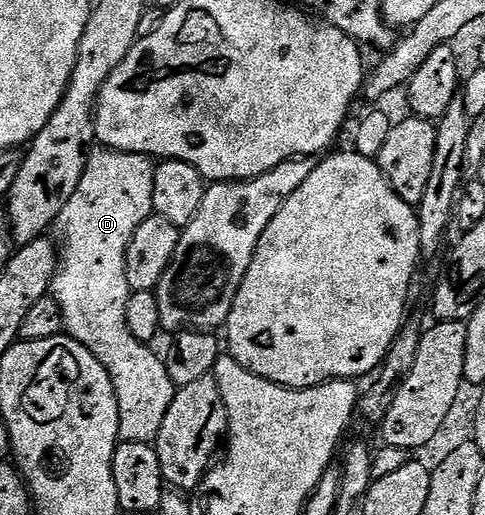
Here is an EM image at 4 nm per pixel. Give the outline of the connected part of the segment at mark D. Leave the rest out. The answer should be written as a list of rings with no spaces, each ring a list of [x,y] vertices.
[[[110,149],[92,150],[87,157],[85,173],[77,189],[73,189],[73,197],[65,201],[65,209],[61,209],[57,220],[57,243],[61,250],[59,267],[49,292],[57,305],[61,305],[64,332],[85,345],[85,349],[89,349],[89,353],[93,353],[93,357],[105,365],[105,373],[109,373],[109,381],[113,381],[113,389],[117,393],[119,438],[125,443],[154,444],[161,421],[165,421],[165,413],[169,413],[169,405],[173,405],[177,390],[167,372],[166,362],[160,356],[158,359],[148,344],[137,341],[137,337],[129,333],[129,325],[125,325],[125,305],[129,305],[132,292],[125,277],[125,253],[137,225],[141,225],[141,221],[153,213],[155,169],[156,164],[145,155]]]

